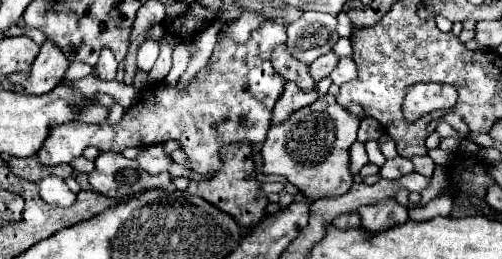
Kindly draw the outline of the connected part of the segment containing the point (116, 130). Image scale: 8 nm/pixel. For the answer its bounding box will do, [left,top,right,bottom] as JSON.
[37,19,286,175]

